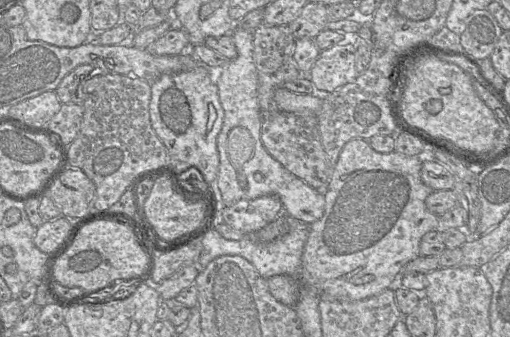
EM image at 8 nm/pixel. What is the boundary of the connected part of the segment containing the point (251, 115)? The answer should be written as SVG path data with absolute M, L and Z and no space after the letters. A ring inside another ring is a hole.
M235 27L231 36L237 57L215 79L224 110L223 125L217 137L219 172L215 186L225 206L242 199L277 195L283 204L284 214L292 220L311 225L324 214L325 196L284 168L264 147L261 140L263 114L258 101L258 71L253 57L253 31ZM238 174L246 178L246 188L240 186Z

